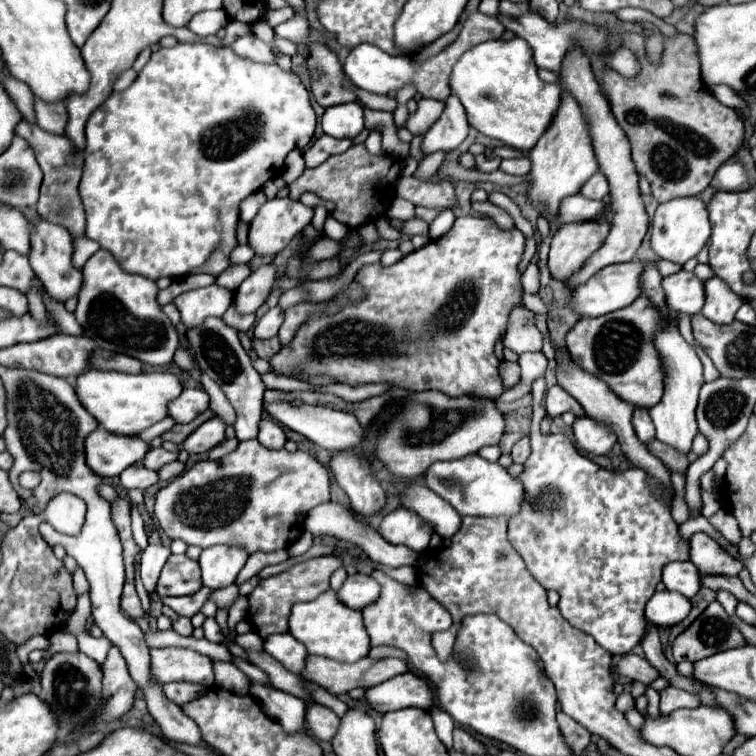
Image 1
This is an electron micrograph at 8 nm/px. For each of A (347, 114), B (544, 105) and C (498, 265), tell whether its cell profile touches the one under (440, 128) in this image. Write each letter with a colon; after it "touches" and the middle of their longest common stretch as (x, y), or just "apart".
A: apart
B: touches (463, 107)
C: apart

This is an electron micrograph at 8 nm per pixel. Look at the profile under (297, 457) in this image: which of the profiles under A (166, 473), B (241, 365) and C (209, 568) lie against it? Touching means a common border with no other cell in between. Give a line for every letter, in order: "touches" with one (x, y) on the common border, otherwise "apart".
A: touches (177, 475)
B: touches (248, 439)
C: touches (229, 544)

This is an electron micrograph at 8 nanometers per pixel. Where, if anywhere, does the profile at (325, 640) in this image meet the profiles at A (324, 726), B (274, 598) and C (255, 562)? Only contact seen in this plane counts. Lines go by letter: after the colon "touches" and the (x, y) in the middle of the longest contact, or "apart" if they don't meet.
A: apart
B: touches (303, 601)
C: apart

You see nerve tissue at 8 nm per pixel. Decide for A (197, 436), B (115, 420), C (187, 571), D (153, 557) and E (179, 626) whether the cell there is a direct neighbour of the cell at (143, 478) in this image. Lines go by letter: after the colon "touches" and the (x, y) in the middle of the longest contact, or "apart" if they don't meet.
A: apart
B: apart
C: apart
D: apart
E: apart

